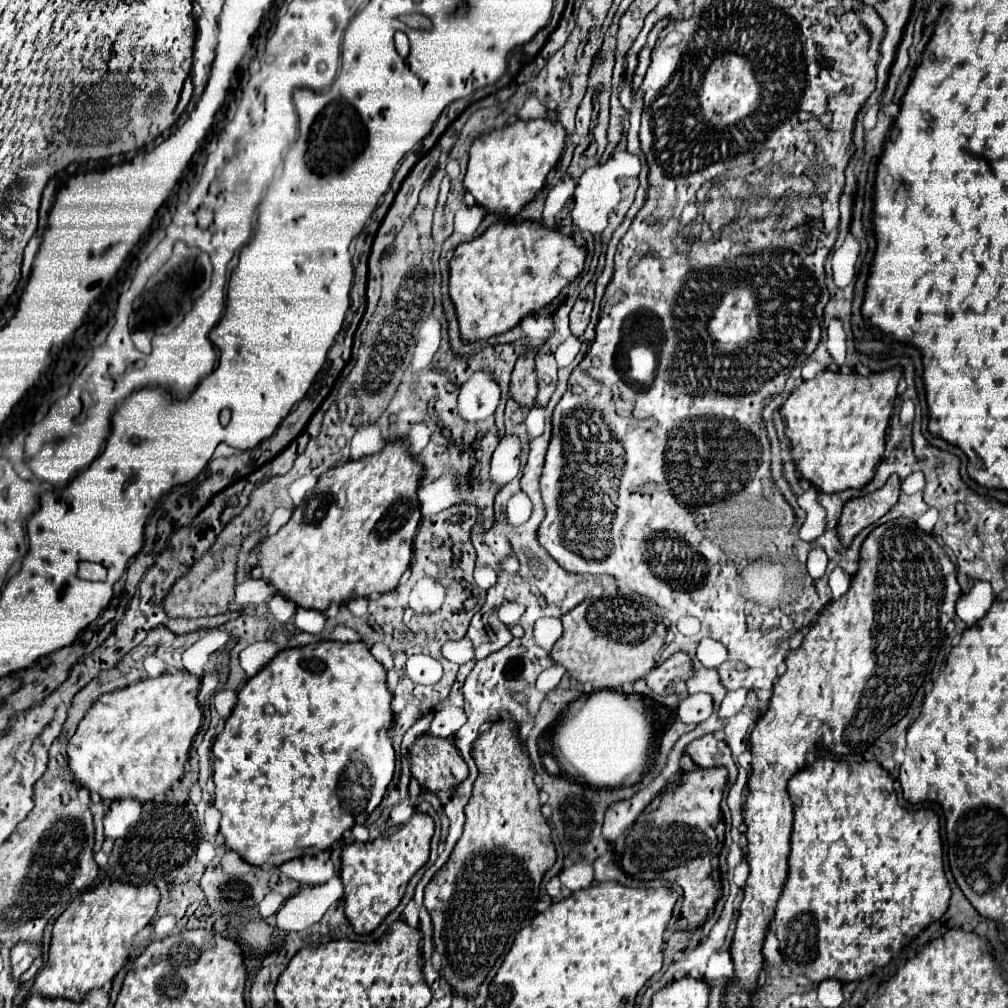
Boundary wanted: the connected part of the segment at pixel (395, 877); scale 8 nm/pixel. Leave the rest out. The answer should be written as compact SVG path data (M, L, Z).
M414 813L404 827L398 827L398 831L394 831L394 835L378 837L372 843L350 843L350 845L346 845L342 849L340 879L344 881L344 913L346 913L350 925L354 927L356 933L360 933L360 935L372 933L384 921L384 917L398 907L400 899L404 897L408 881L428 861L432 835L434 835L434 821L432 821L432 817L428 817L424 813Z

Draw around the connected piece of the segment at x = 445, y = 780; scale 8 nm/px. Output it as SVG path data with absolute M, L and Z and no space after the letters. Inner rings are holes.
M422 735L412 745L412 749L408 753L408 759L410 759L412 777L416 777L416 781L420 783L420 787L426 789L426 791L430 791L430 793L452 789L452 787L460 785L468 777L468 765L460 757L460 753L458 753L452 737L440 739L440 737L432 737L432 735Z

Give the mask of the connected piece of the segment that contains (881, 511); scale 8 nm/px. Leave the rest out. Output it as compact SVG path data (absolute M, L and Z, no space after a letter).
M892 475L886 485L872 495L852 499L844 505L842 515L838 519L838 537L844 547L852 543L852 539L868 525L874 525L882 515L886 515L900 497L900 479Z

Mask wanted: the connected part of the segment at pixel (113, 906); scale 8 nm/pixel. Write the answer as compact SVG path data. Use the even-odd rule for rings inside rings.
M102 881L94 889L84 891L66 907L66 911L54 923L54 935L50 943L50 957L44 969L34 979L34 991L44 997L64 997L72 1001L80 1001L90 989L100 989L106 981L114 979L114 975L124 967L134 935L142 931L154 917L160 901L160 891L154 885L134 887L122 881Z

